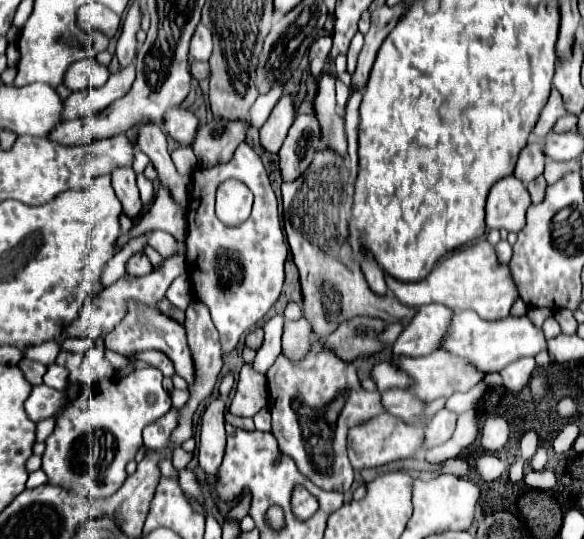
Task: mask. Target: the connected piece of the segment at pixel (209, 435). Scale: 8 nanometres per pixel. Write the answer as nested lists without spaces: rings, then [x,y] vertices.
[[[214,399],[202,415],[202,431],[198,443],[198,461],[200,467],[216,477],[222,465],[226,449],[226,433],[224,433],[224,401]]]

